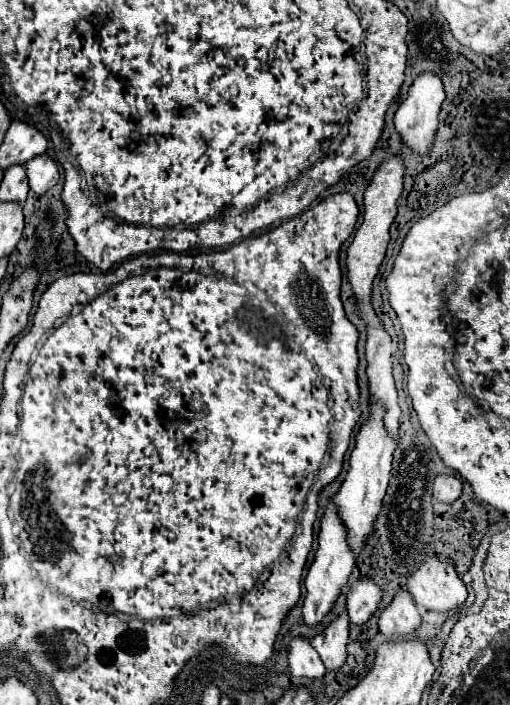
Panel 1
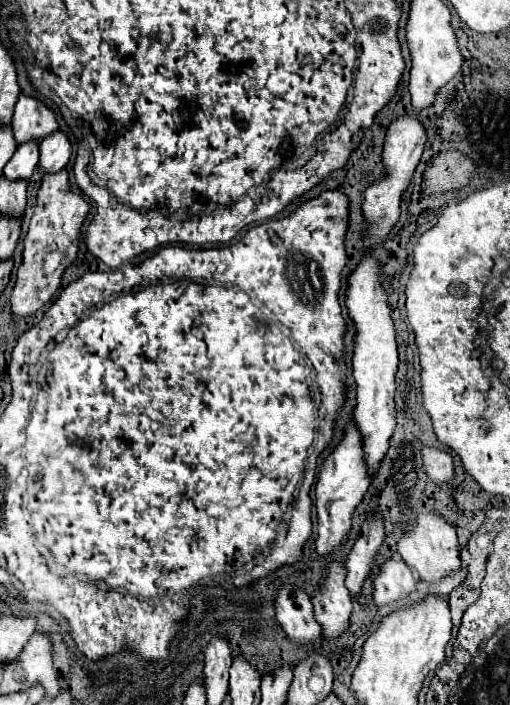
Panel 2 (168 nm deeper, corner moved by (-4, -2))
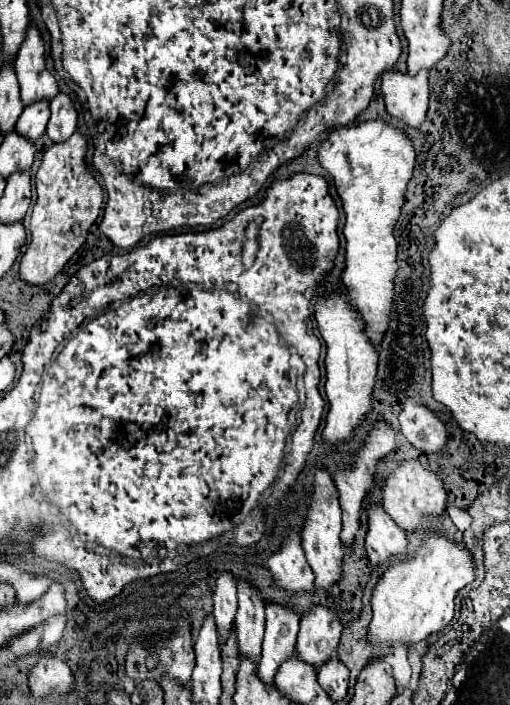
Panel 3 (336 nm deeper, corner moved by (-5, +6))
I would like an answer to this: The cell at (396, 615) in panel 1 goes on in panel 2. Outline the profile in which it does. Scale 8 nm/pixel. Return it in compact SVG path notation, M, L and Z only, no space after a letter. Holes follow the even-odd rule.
M391 556L373 582L373 600L377 606L393 608L399 600L405 600L415 592L415 582L417 580L413 578L413 572L405 566L405 562Z

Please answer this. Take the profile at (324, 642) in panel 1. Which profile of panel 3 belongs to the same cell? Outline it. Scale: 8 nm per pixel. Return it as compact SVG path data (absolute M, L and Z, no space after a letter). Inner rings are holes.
M322 466L314 472L312 498L310 498L310 506L308 506L308 514L306 514L304 530L302 530L302 546L306 552L308 564L314 570L318 588L330 588L332 582L336 582L342 574L344 550L340 542L340 530L342 530L342 512L338 506L338 492L336 492L330 472Z

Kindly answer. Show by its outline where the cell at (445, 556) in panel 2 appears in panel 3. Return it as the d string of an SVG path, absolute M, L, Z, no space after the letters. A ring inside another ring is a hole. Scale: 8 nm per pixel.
M416 458L402 460L396 464L396 468L382 482L382 494L382 506L394 518L394 522L406 532L424 528L430 522L432 514L442 514L446 508L446 490L442 480L432 470L424 468L422 462Z

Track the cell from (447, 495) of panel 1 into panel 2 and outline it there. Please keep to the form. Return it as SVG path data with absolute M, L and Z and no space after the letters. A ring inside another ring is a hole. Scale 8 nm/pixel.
M423 448L423 464L427 470L427 476L435 484L449 484L455 476L453 470L453 458L451 454L437 450L437 448Z

